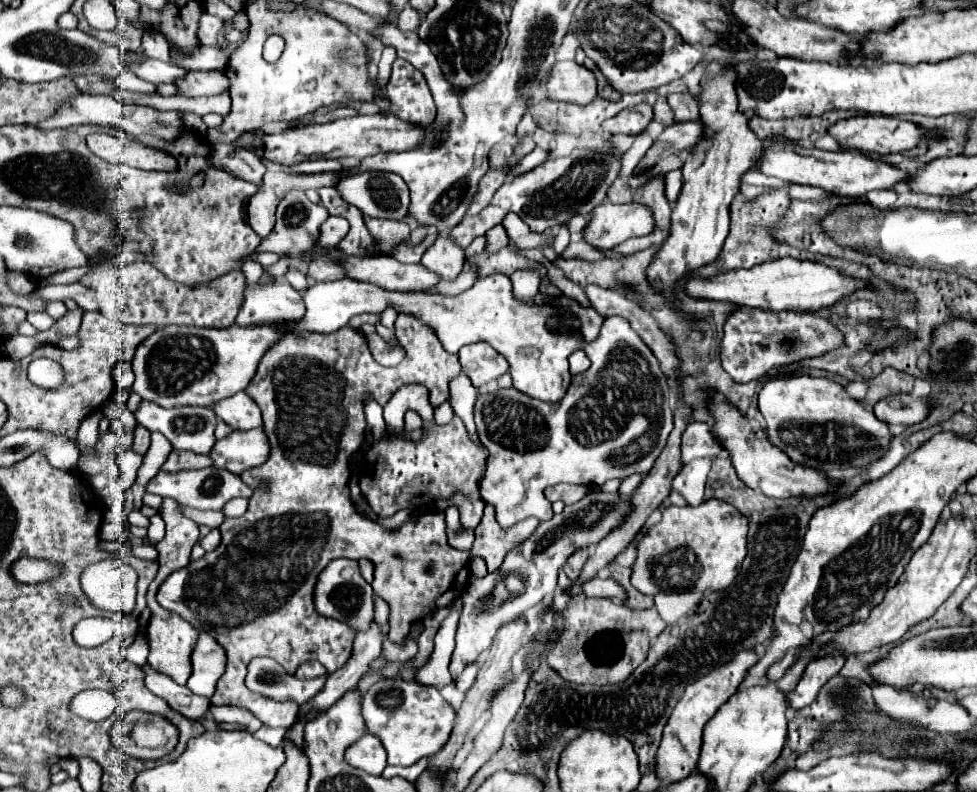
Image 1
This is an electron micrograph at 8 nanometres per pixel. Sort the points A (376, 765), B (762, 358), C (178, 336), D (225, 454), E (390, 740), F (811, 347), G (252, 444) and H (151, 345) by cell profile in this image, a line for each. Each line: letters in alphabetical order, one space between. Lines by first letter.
A
B F
C H
D G
E

